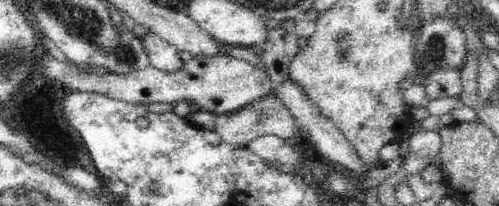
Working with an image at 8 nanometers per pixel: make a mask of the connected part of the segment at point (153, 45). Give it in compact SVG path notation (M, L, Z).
M153 32L142 37L143 46L149 56L151 67L161 71L177 71L185 62L181 60L179 50Z

